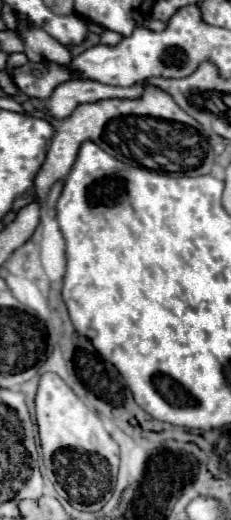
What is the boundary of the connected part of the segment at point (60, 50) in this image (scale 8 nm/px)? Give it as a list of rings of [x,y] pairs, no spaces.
[[[20,24],[20,34],[26,46],[26,56],[30,62],[40,64],[40,62],[54,62],[58,66],[70,66],[72,54],[66,46],[58,44],[50,34],[42,32],[40,28],[22,28]]]

